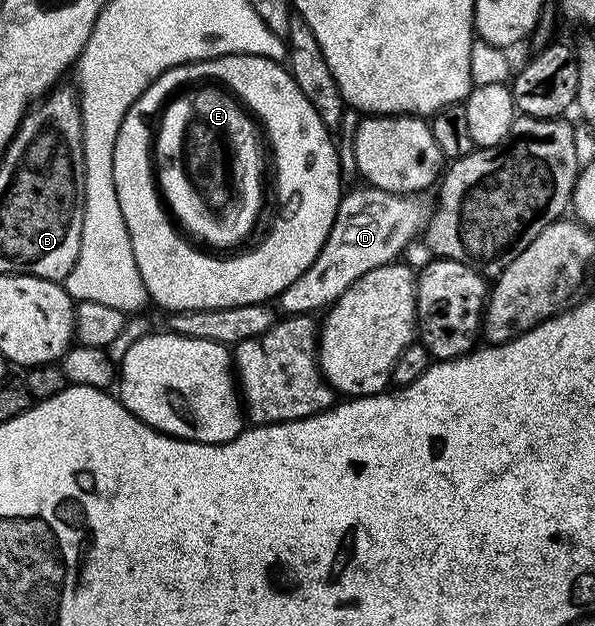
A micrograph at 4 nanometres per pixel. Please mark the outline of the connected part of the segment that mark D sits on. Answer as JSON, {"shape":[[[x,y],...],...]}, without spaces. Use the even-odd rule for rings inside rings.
{"shape":[[[361,185],[342,196],[332,229],[312,265],[276,297],[276,307],[283,316],[314,315],[329,308],[364,273],[393,263],[411,240],[417,240],[432,214],[425,198],[418,195],[390,195],[379,187]]]}

